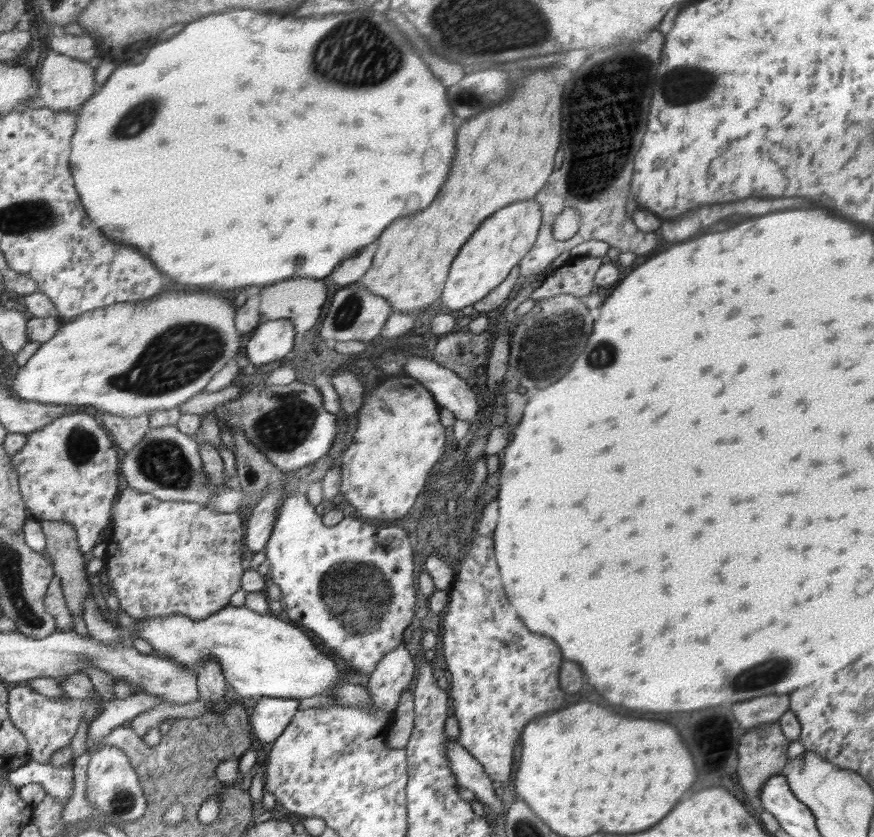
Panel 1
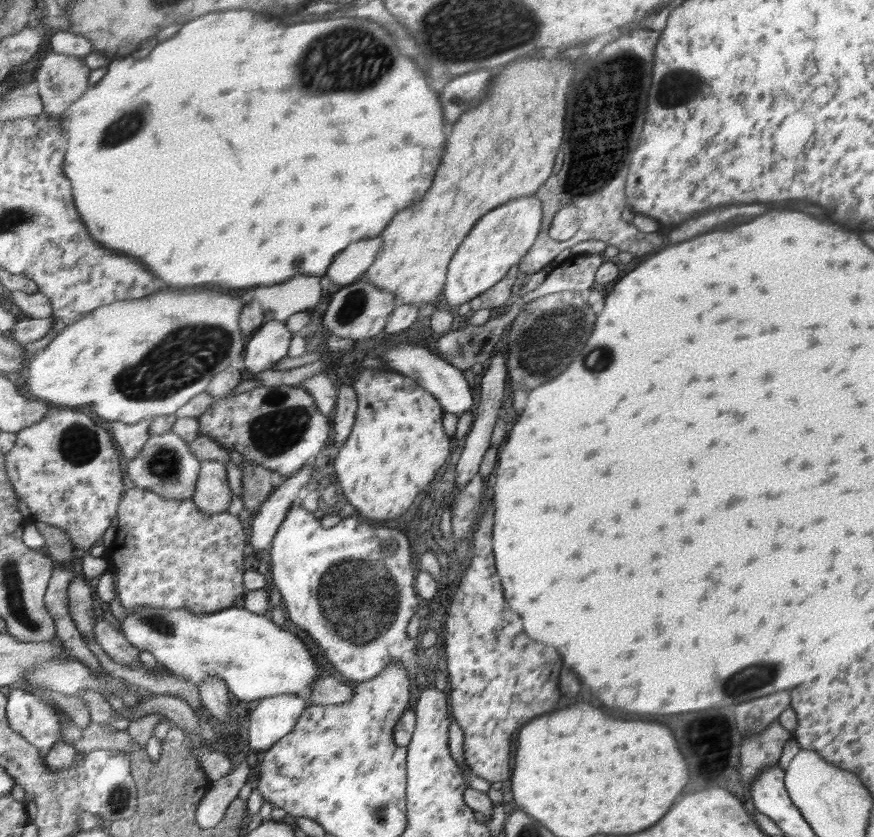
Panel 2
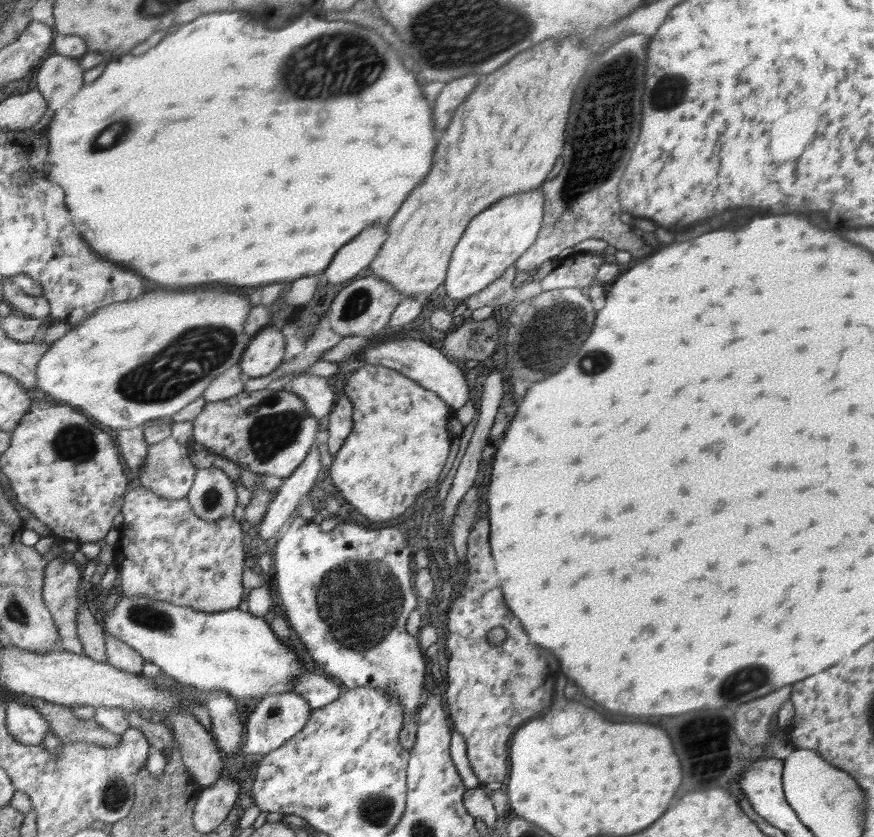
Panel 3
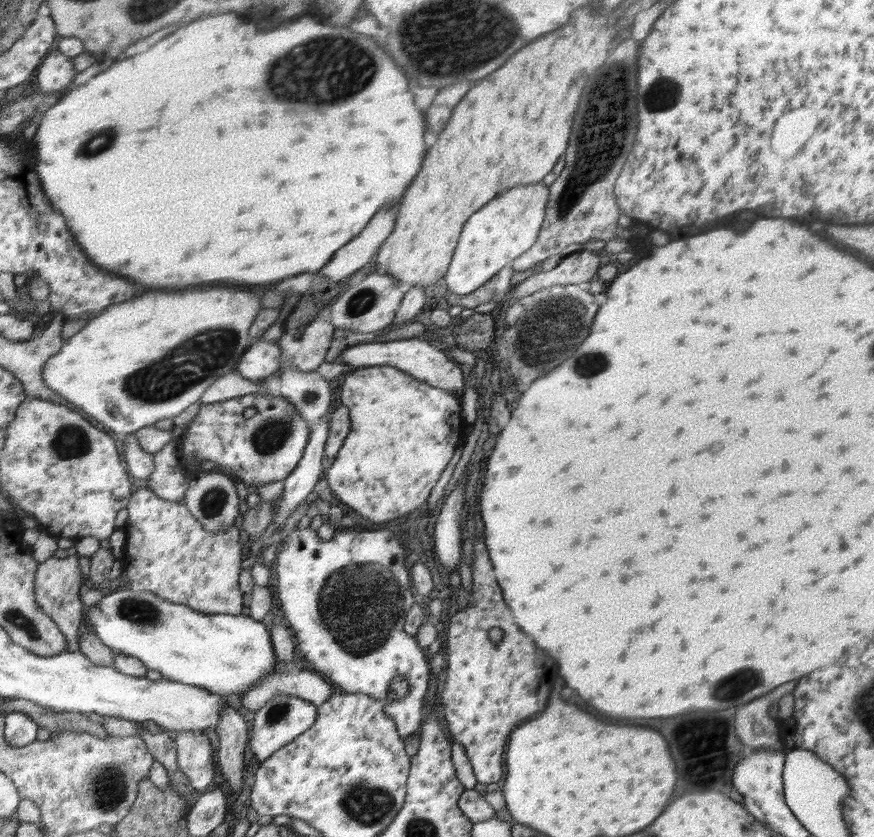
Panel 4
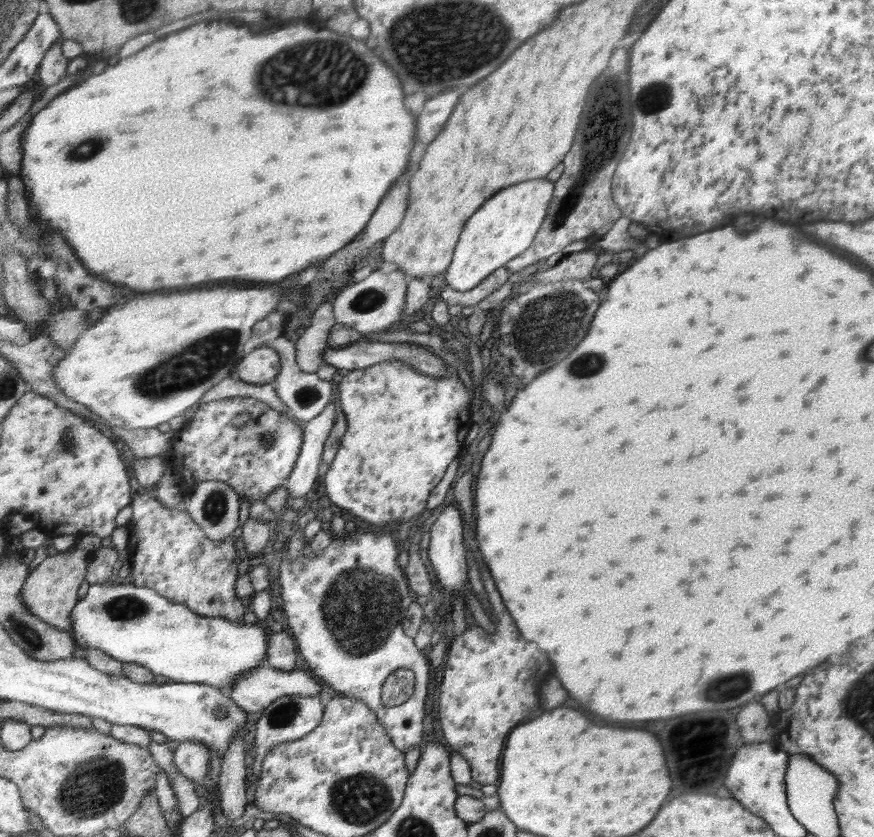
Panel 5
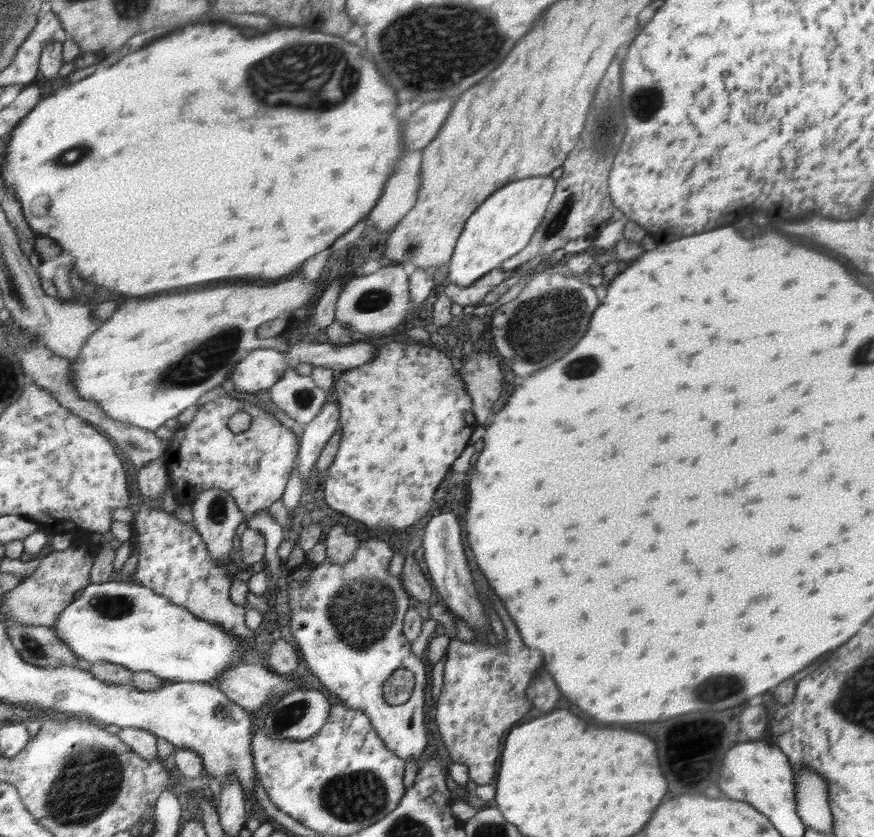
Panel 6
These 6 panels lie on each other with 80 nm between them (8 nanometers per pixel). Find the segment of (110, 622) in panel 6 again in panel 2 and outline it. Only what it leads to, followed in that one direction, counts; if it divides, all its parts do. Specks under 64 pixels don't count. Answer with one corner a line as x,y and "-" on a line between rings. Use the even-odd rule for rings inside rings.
231,606
216,613
196,614
188,609
164,607
136,607
127,609
126,618
115,625
123,637
136,649
148,651
158,665
166,667
175,677
200,685
204,679
220,677
228,691
240,701
255,701
267,697
296,694
306,696
312,692
314,682
322,677
322,664
318,664
306,644
293,631
276,625
266,615
256,614

